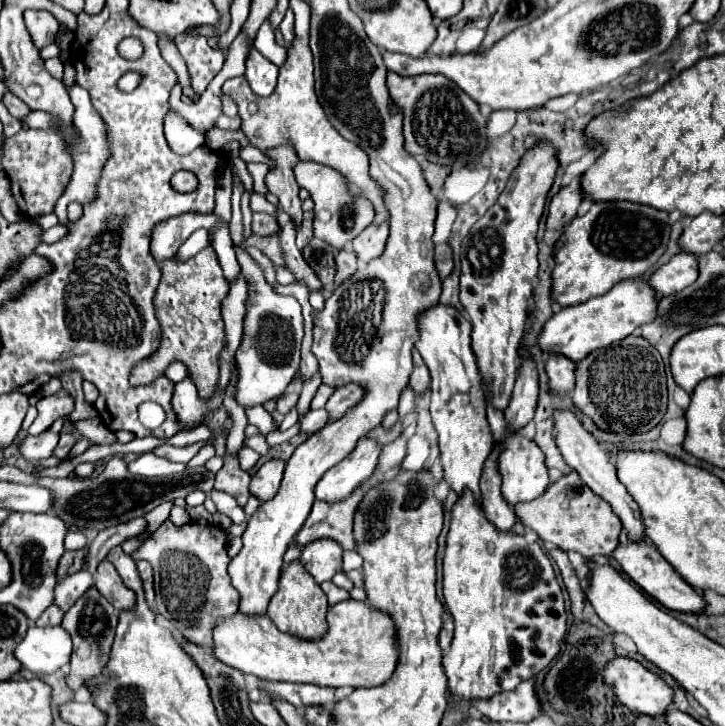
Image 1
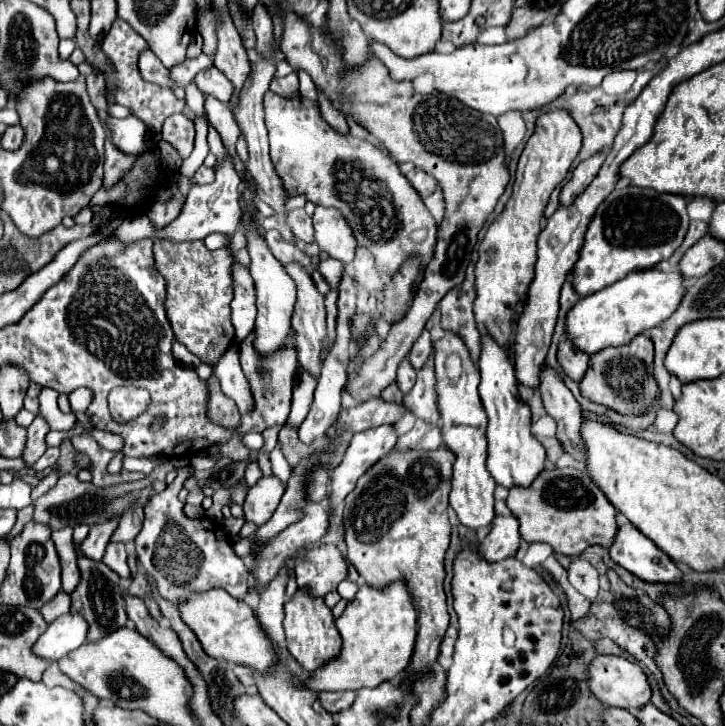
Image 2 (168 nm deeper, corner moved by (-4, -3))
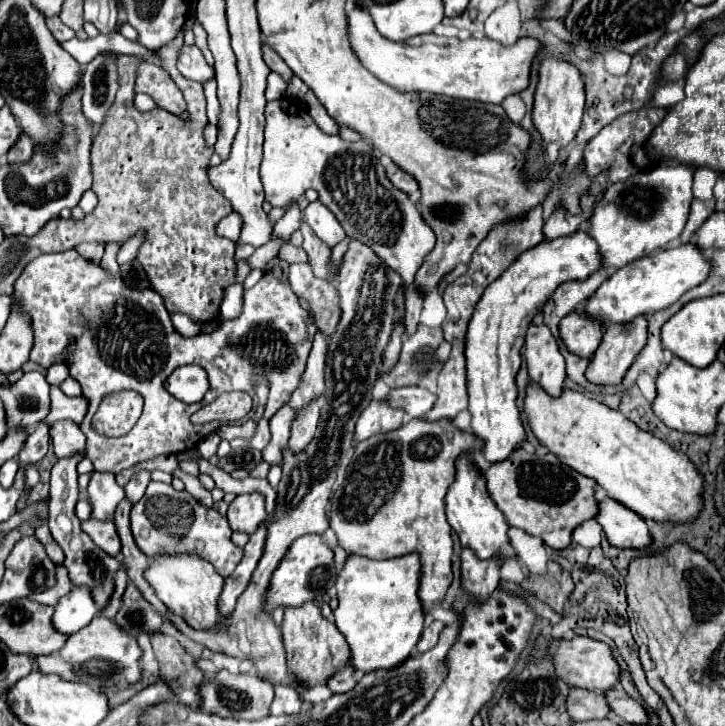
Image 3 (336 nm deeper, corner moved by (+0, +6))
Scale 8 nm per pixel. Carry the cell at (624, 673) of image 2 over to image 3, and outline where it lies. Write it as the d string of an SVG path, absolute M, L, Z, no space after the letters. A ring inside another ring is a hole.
M576 636L574 640L556 640L548 648L548 656L552 656L556 662L558 678L562 678L566 684L572 684L574 688L608 692L608 688L614 688L620 682L620 668L612 656L610 646L604 642L592 640L588 636ZM578 684L598 684L598 686L578 686Z

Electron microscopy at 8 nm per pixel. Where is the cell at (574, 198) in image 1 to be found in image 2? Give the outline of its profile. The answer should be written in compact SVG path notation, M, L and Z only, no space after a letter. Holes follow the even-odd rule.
M600 151L600 153L592 155L592 157L588 157L586 161L582 161L582 163L574 169L572 179L564 185L564 189L562 189L562 193L560 193L560 203L562 203L562 205L570 205L570 203L576 199L576 195L580 195L580 193L592 183L592 179L594 179L594 177L598 175L598 171L600 171L604 159L606 159L606 155Z

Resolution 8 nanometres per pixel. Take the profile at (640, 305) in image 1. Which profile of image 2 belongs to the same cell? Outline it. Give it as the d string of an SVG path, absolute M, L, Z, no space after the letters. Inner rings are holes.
M632 271L628 273L628 277L616 281L608 289L600 289L600 293L592 293L580 299L566 317L566 333L576 347L590 355L598 353L604 347L620 347L630 343L636 335L644 333L646 329L652 329L666 321L676 311L684 295L686 287L684 275L680 271Z

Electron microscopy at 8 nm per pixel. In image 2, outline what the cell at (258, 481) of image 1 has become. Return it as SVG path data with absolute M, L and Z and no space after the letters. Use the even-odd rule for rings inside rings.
M272 475L272 477L262 477L250 491L244 501L244 519L254 523L256 527L264 525L272 513L276 511L280 497L284 493L282 483Z

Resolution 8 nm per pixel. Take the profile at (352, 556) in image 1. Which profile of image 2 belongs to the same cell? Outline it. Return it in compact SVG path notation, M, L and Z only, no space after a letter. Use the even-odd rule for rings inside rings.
M380 425L380 427L376 427L376 429L368 429L368 431L362 431L362 433L354 433L354 435L352 435L352 441L350 441L346 453L344 453L342 463L340 463L338 467L332 469L332 473L330 473L330 479L332 479L332 491L330 491L330 509L332 509L332 519L330 519L330 523L338 526L341 536L344 534L344 529L343 518L338 515L340 501L344 501L344 497L346 497L346 495L356 487L358 477L364 475L368 467L372 467L380 457L388 455L390 449L394 449L396 439L398 439L398 435L396 435L394 425Z

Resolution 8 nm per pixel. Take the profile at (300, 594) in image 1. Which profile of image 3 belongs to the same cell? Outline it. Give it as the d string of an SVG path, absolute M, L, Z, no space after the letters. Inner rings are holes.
M310 600L308 604L302 604L300 608L286 608L284 620L282 620L282 636L284 636L284 648L288 656L288 668L296 674L296 678L306 684L308 688L316 684L326 684L326 680L350 660L350 648L344 638L344 634L320 612L322 602Z

